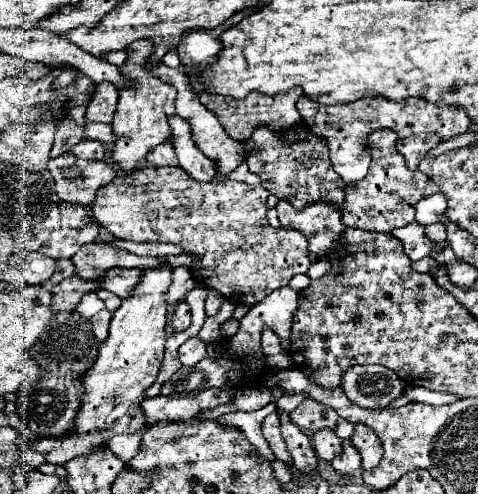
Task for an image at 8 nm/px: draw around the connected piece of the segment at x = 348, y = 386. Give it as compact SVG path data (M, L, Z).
M360 366L346 370L342 376L342 390L362 408L386 408L404 390L404 382L384 366Z

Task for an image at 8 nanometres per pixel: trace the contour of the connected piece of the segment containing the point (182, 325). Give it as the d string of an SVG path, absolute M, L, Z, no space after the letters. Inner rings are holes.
M186 302L176 306L176 312L172 316L172 326L174 326L176 332L182 332L190 326L190 306Z

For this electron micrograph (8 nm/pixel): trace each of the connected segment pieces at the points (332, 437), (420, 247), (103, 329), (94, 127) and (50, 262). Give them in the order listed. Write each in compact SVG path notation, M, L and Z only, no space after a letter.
M324 428L322 432L314 432L312 442L314 442L314 450L318 458L322 460L332 460L342 452L342 438L330 432L330 428Z
M412 222L404 228L396 228L392 232L404 246L404 252L408 254L410 260L420 260L424 256L430 256L436 250L436 244L426 238L424 226L418 222Z
M106 308L102 312L98 312L98 316L92 318L92 330L94 330L94 336L96 336L98 342L106 340L106 336L108 336L108 322L110 322L110 318L112 318L112 314Z
M88 122L86 124L86 138L90 140L100 140L100 142L114 142L114 134L112 134L112 128L108 124L94 124L94 122Z
M40 256L38 262L28 262L22 268L22 274L24 274L26 284L42 284L54 272L56 272L56 260L54 258L46 258L46 256Z

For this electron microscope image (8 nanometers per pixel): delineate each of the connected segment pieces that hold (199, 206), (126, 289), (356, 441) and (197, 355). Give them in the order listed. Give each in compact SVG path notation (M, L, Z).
M138 168L126 176L116 176L110 184L106 184L104 188L98 190L96 194L96 200L94 204L90 206L96 222L106 228L110 234L114 234L116 238L120 240L132 240L132 242L170 242L170 244L178 244L186 250L186 254L196 254L200 258L200 266L192 268L192 274L194 278L202 284L202 286L208 286L208 288L214 288L218 290L222 296L226 296L228 300L232 300L234 304L248 304L248 306L254 306L256 302L262 302L268 294L272 294L274 290L278 290L280 286L286 286L288 280L296 274L306 274L308 268L310 268L310 258L308 258L308 248L306 248L306 238L302 236L302 232L294 232L294 230L286 230L286 228L272 228L266 220L266 202L268 198L268 192L266 188L262 188L260 184L256 186L250 186L250 184L244 184L244 182L234 182L234 180L224 180L224 182L196 182L196 180L190 180L190 176L186 176L186 172L182 172L182 168Z
M110 268L110 270L102 272L96 278L96 282L100 284L100 288L114 292L120 298L126 298L126 296L130 296L134 286L138 284L140 274L142 272L138 268Z
M354 424L354 434L350 436L354 448L360 452L362 458L362 468L370 470L376 468L378 462L382 460L382 442L378 440L376 432L372 428L366 428L366 424Z
M198 336L186 340L180 350L178 350L178 356L180 356L180 362L184 366L194 366L196 362L200 362L204 356L206 356L206 342L198 340Z

